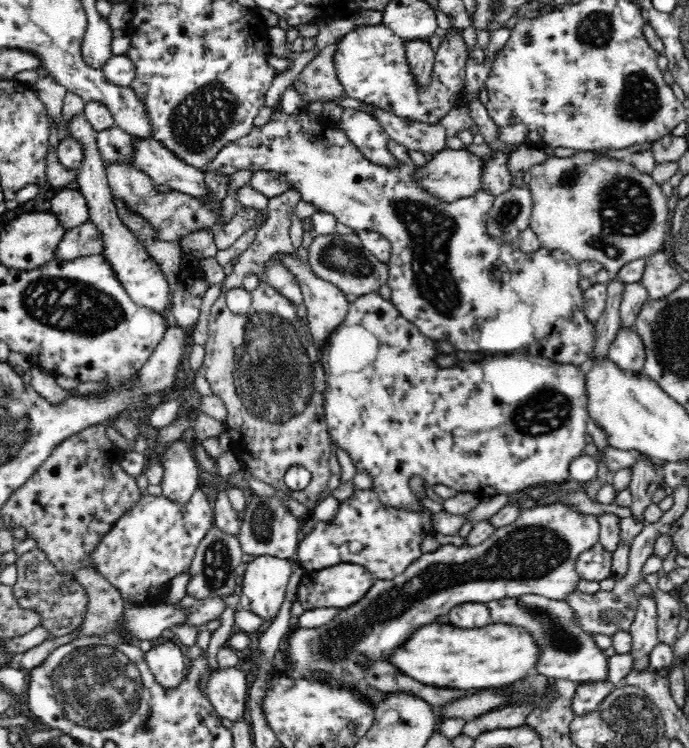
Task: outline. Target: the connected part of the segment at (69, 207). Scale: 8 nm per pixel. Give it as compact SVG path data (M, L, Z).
M75 185L54 189L51 205L50 210L57 215L67 232L90 219L87 201Z

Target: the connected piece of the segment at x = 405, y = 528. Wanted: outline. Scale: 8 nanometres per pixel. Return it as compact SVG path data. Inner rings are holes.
M373 489L355 490L350 498L340 501L340 508L332 520L315 520L311 533L300 537L295 561L301 563L306 571L325 569L348 562L368 569L374 579L392 580L397 574L402 574L404 569L423 553L421 550L423 540L434 535L431 516L432 513L426 508L420 512L390 508L378 499Z

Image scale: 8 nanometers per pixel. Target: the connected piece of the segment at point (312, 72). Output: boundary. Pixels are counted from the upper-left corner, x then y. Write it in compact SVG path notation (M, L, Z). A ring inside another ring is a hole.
M339 40L322 48L296 77L294 89L300 93L302 101L312 103L324 98L337 101L344 96L342 83L334 67L334 54L338 50Z

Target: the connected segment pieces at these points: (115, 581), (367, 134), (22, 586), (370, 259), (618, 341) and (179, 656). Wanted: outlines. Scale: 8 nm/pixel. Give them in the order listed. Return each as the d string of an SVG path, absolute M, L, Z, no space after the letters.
M203 488L196 489L190 500L185 503L173 503L162 495L154 496L148 493L122 514L108 534L104 534L100 544L92 550L90 559L100 571L100 575L120 591L124 602L136 605L154 604L156 601L161 603L161 596L164 590L168 590L172 578L181 572L188 572L197 546L214 525L214 518L212 499Z
M352 108L344 109L338 124L346 133L348 141L352 141L370 162L388 168L394 168L398 164L398 159L387 147L390 140L388 134L383 132L370 113Z
M38 547L22 554L15 564L17 579L12 585L12 594L16 595L20 607L34 609L40 613L40 625L50 631L48 640L71 633L82 624L88 610L88 593L74 576L56 569L46 557L46 553Z
M341 230L335 234L316 235L308 248L307 258L307 265L315 276L353 298L376 292L382 285L388 284L388 264L378 261L372 253L358 246L358 242L350 242L348 236L341 236Z
M619 327L615 340L610 344L608 358L624 370L624 373L642 373L645 347L634 328Z
M175 638L153 646L145 652L145 659L155 680L168 691L174 690L186 678L188 658Z

